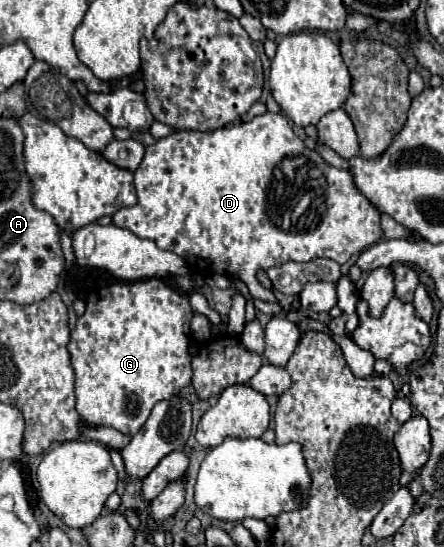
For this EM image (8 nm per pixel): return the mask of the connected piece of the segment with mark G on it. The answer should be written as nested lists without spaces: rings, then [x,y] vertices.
[[[145,279],[145,281],[133,281],[133,283],[117,283],[111,285],[107,289],[103,289],[97,295],[89,295],[87,297],[87,309],[85,315],[79,317],[75,331],[71,333],[71,343],[69,343],[69,353],[71,353],[71,363],[75,369],[75,397],[77,397],[77,413],[91,425],[99,425],[99,427],[113,427],[125,435],[135,435],[143,425],[145,419],[149,417],[149,411],[153,409],[155,403],[159,403],[161,399],[169,399],[169,395],[177,395],[185,385],[191,383],[191,357],[189,357],[189,343],[191,343],[191,323],[193,311],[189,305],[189,299],[185,293],[179,293],[175,289],[171,289],[169,285],[165,285],[161,279]]]

